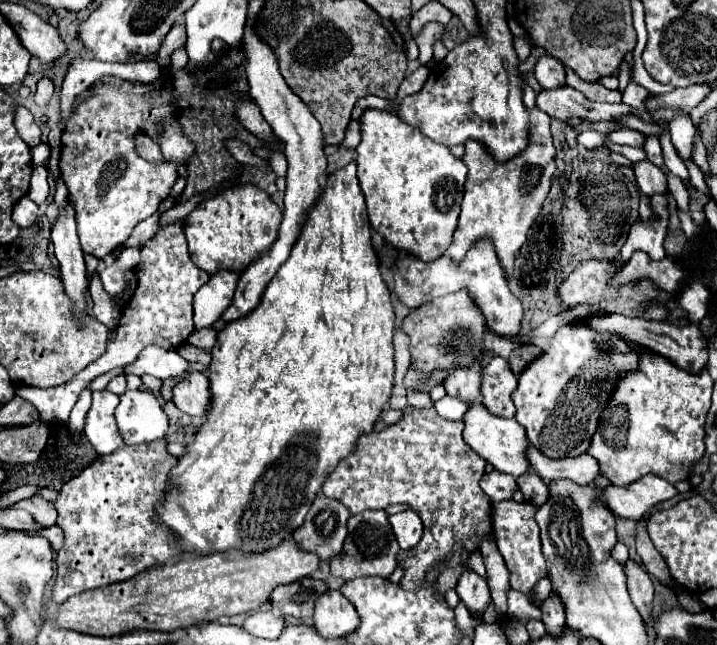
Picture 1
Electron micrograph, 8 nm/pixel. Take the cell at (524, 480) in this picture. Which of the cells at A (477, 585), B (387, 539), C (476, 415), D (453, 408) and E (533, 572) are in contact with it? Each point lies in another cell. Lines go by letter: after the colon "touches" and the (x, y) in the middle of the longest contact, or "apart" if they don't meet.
A: apart
B: apart
C: touches (523, 473)
D: apart
E: touches (532, 503)

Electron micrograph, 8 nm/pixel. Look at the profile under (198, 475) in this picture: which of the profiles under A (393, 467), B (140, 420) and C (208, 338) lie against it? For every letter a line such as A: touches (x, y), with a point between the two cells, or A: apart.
A: touches (343, 457)
B: apart
C: touches (216, 341)

